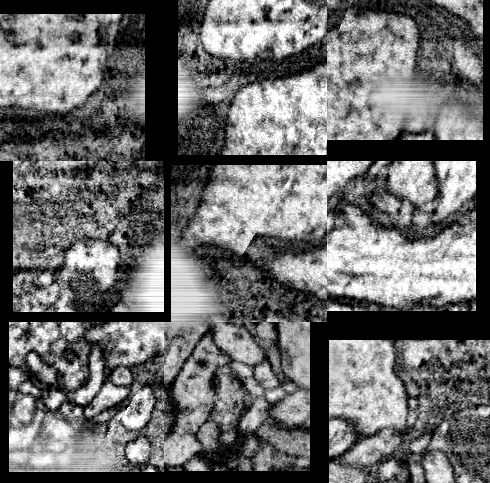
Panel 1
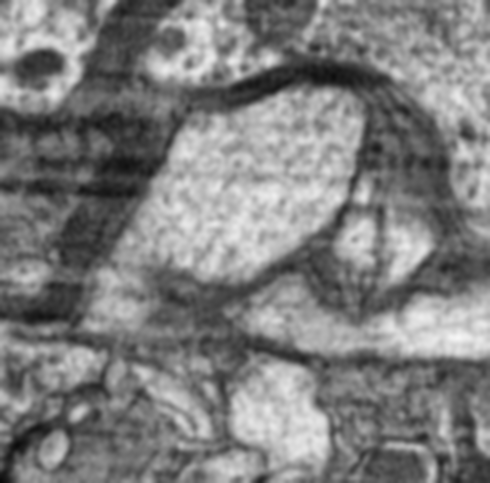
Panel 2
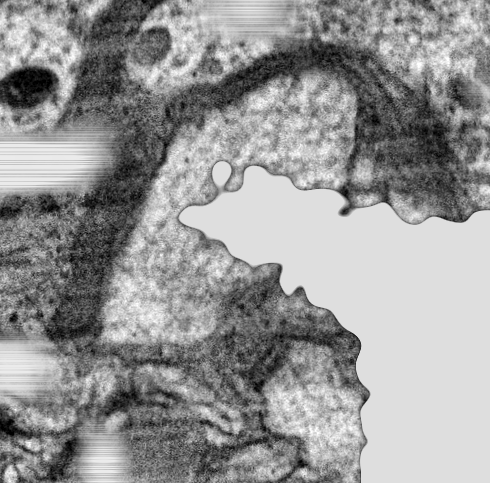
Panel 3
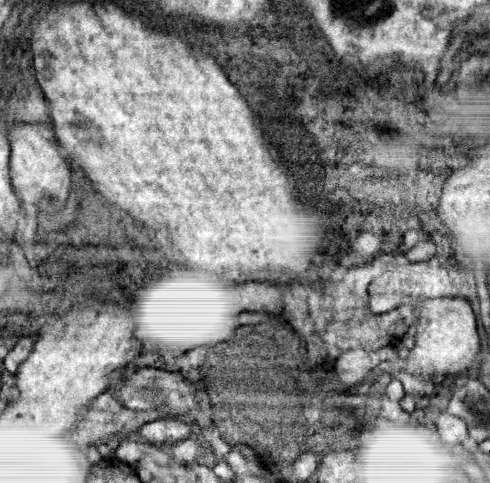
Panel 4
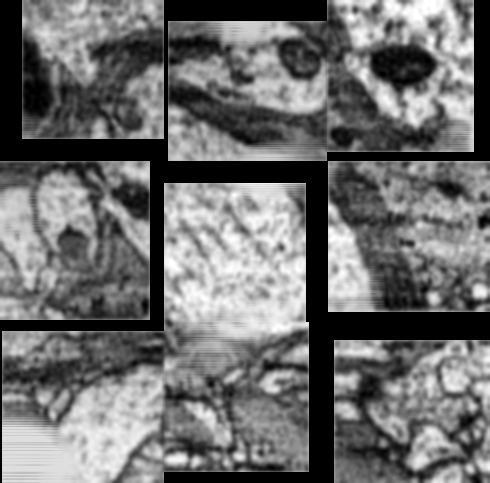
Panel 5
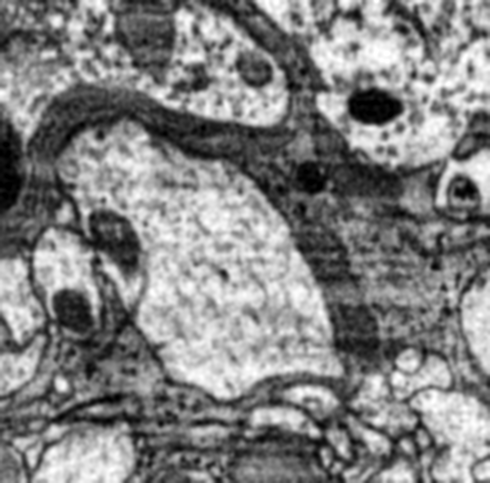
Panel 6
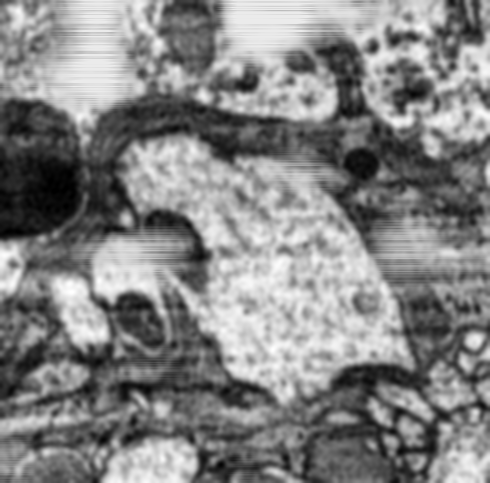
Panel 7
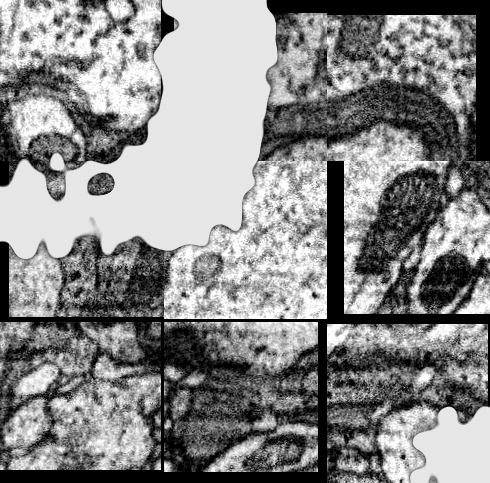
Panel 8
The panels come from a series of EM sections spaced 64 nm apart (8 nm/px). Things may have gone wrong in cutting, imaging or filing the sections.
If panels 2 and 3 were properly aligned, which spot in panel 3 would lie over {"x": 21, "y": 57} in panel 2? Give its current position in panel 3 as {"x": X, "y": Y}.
{"x": 9, "y": 77}

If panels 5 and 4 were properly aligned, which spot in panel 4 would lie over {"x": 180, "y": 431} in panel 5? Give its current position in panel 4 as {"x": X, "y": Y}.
{"x": 158, "y": 404}

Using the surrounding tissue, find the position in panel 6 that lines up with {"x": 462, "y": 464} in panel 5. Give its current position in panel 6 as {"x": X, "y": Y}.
{"x": 409, "y": 474}

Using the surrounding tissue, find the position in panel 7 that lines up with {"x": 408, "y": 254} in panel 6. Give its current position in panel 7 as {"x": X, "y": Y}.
{"x": 463, "y": 232}

